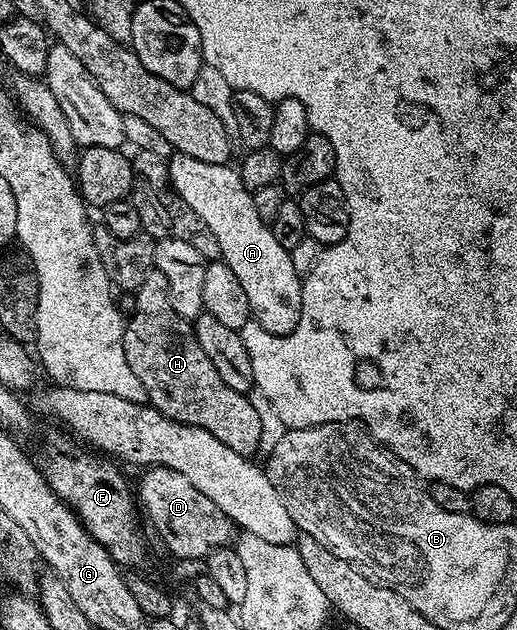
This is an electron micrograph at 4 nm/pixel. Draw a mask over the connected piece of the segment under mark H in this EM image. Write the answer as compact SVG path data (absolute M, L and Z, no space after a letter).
M151 268L141 290L143 305L136 307L135 314L123 327L125 359L133 375L141 379L147 401L169 419L209 431L209 435L221 439L221 443L233 447L233 451L256 454L261 439L257 407L248 394L233 391L233 387L228 387L221 375L217 375L217 367L209 363L209 355L205 355L201 343L197 343L192 322L173 311L168 291L165 275Z

